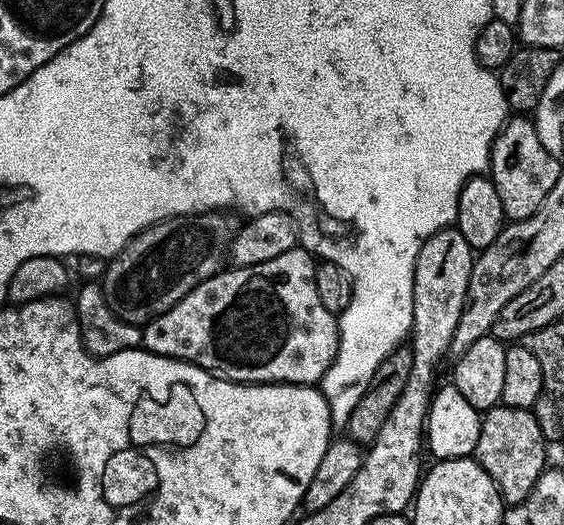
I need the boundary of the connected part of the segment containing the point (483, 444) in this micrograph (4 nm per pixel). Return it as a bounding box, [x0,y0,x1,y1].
[474,402,546,506]

